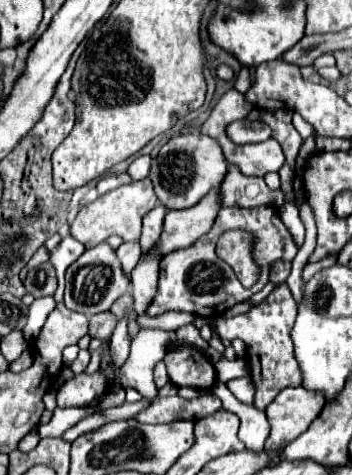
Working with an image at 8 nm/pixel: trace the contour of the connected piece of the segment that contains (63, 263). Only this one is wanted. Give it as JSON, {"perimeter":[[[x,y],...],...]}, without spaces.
{"perimeter":[[[72,236],[62,238],[62,242],[56,246],[56,250],[50,254],[50,262],[56,266],[58,288],[54,294],[56,303],[63,301],[65,290],[65,272],[67,268],[86,250],[85,246]]]}

